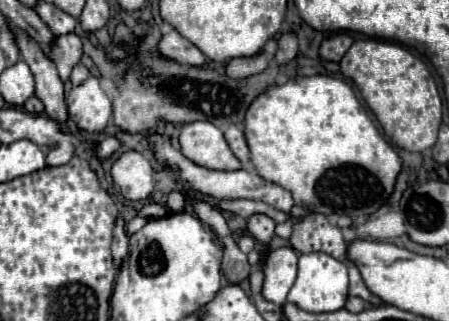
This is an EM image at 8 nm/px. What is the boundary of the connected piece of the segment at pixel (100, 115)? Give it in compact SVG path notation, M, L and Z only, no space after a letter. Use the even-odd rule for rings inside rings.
M89 77L81 85L73 87L67 95L67 105L69 117L81 131L99 133L107 127L111 117L111 101L101 89L97 77Z

